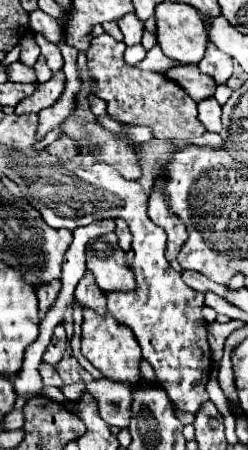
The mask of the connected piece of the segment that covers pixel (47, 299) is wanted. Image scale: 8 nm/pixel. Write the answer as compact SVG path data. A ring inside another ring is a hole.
M58 279L58 281L50 281L50 285L38 287L38 307L40 307L40 317L44 317L46 311L54 305L56 295L58 295L58 291L60 291L60 285L62 285L62 281Z

